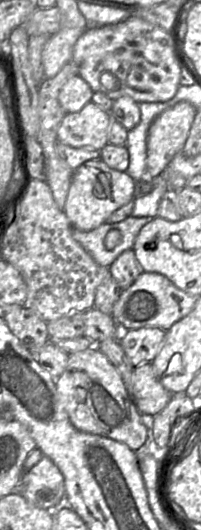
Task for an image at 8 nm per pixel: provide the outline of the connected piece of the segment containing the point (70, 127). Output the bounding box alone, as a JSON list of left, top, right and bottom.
[57,101,112,150]

